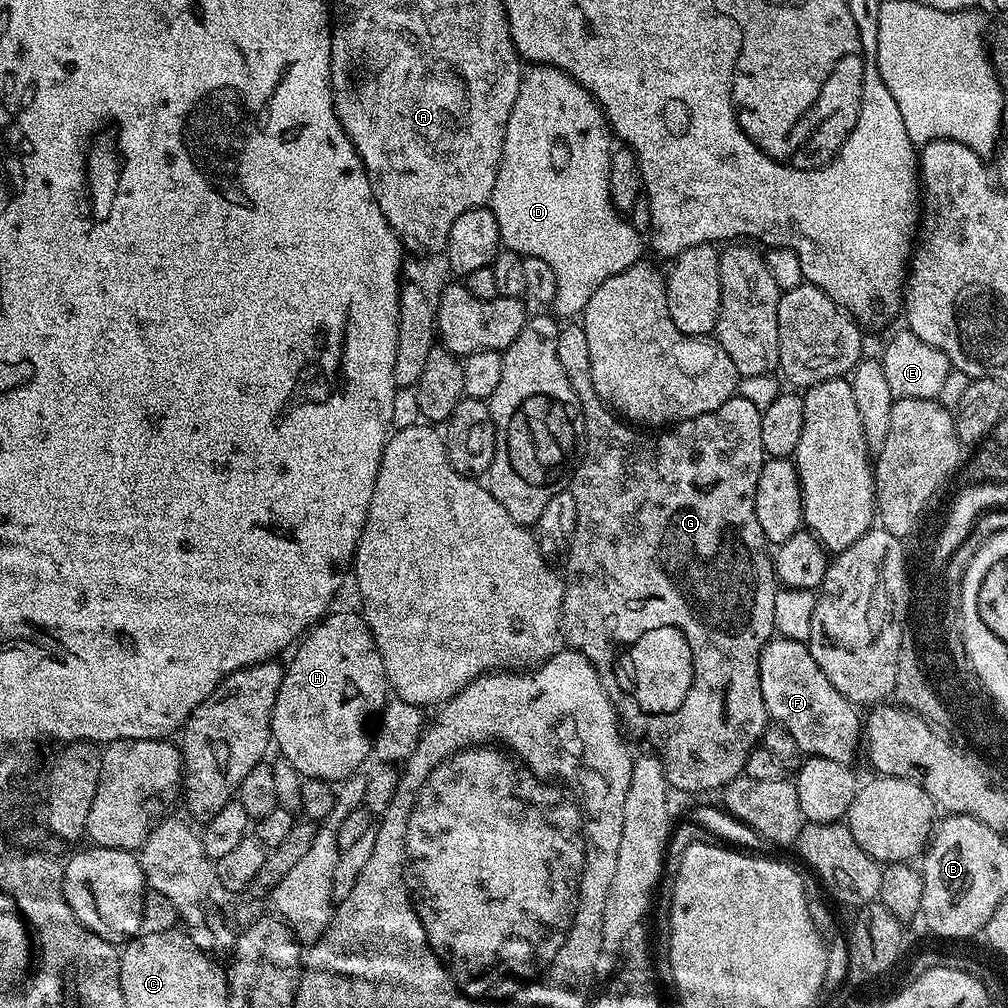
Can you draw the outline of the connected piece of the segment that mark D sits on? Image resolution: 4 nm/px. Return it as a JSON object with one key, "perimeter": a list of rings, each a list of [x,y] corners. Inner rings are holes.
{"perimeter":[[[538,66],[529,67],[521,75],[518,98],[514,98],[514,110],[510,110],[510,118],[506,122],[502,158],[496,171],[490,207],[498,222],[500,243],[507,251],[517,252],[522,257],[542,258],[543,261],[548,262],[553,267],[557,278],[557,294],[554,301],[554,308],[556,309],[554,309],[554,312],[560,318],[563,318],[563,316],[570,316],[566,318],[579,317],[583,313],[586,302],[590,302],[591,296],[594,295],[594,290],[598,290],[598,286],[602,286],[602,282],[606,282],[606,278],[614,278],[614,274],[622,274],[622,270],[641,263],[643,256],[640,255],[643,254],[644,248],[646,252],[645,237],[636,232],[631,222],[617,212],[616,207],[612,205],[610,198],[610,158],[612,157],[613,147],[614,133],[608,127],[608,122],[592,122],[592,120],[584,120],[584,118],[574,116],[574,100],[554,100],[548,82],[538,74]]]}

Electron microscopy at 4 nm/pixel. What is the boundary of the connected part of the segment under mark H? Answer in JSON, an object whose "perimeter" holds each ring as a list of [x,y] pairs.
{"perimeter":[[[335,612],[325,615],[291,653],[292,661],[287,661],[282,686],[276,691],[276,701],[272,707],[272,740],[275,747],[276,744],[280,747],[279,755],[294,766],[301,777],[329,782],[346,779],[367,756],[369,759],[370,734],[368,736],[364,727],[372,715],[373,719],[381,711],[390,696],[384,663],[363,615]]]}

